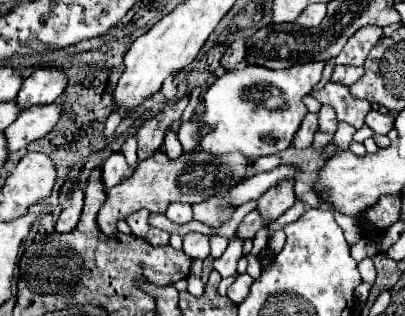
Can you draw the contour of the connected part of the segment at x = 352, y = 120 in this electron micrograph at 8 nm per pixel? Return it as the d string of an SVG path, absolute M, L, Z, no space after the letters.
M328 82L322 90L310 92L320 104L328 104L334 108L336 118L340 122L348 122L354 128L364 126L364 116L372 110L372 104L368 100L358 100L350 96L350 90L344 84Z

